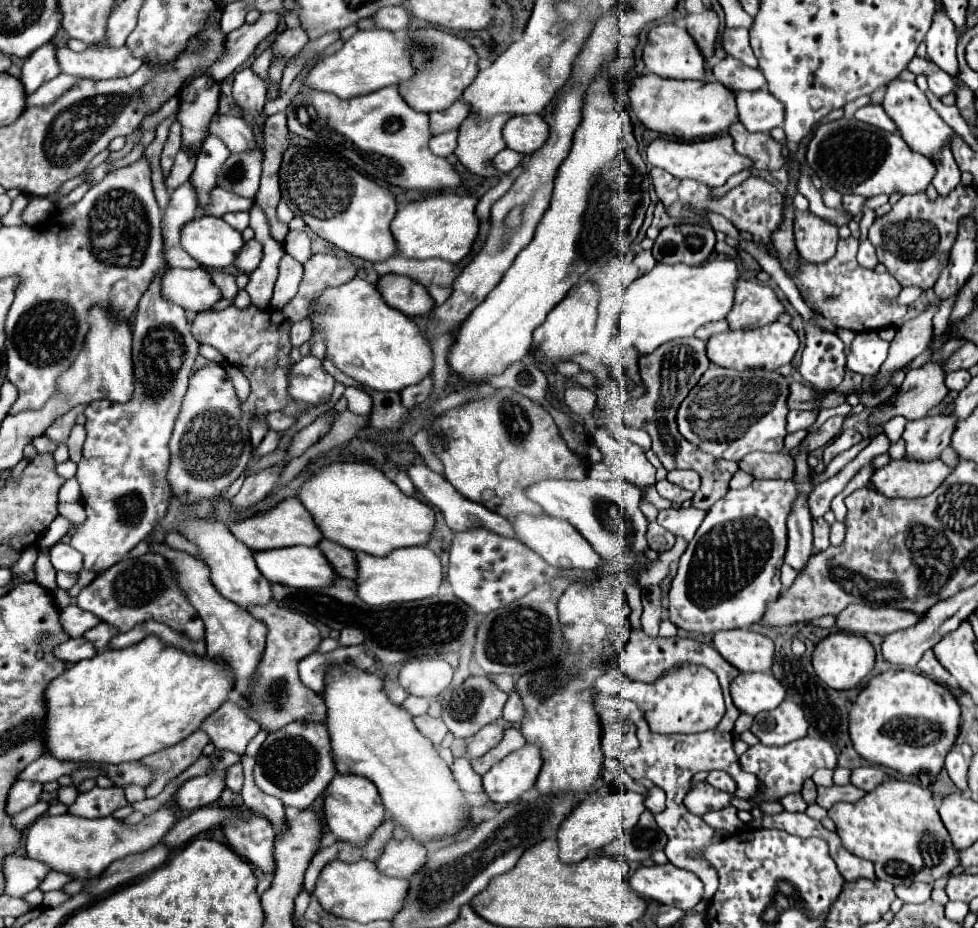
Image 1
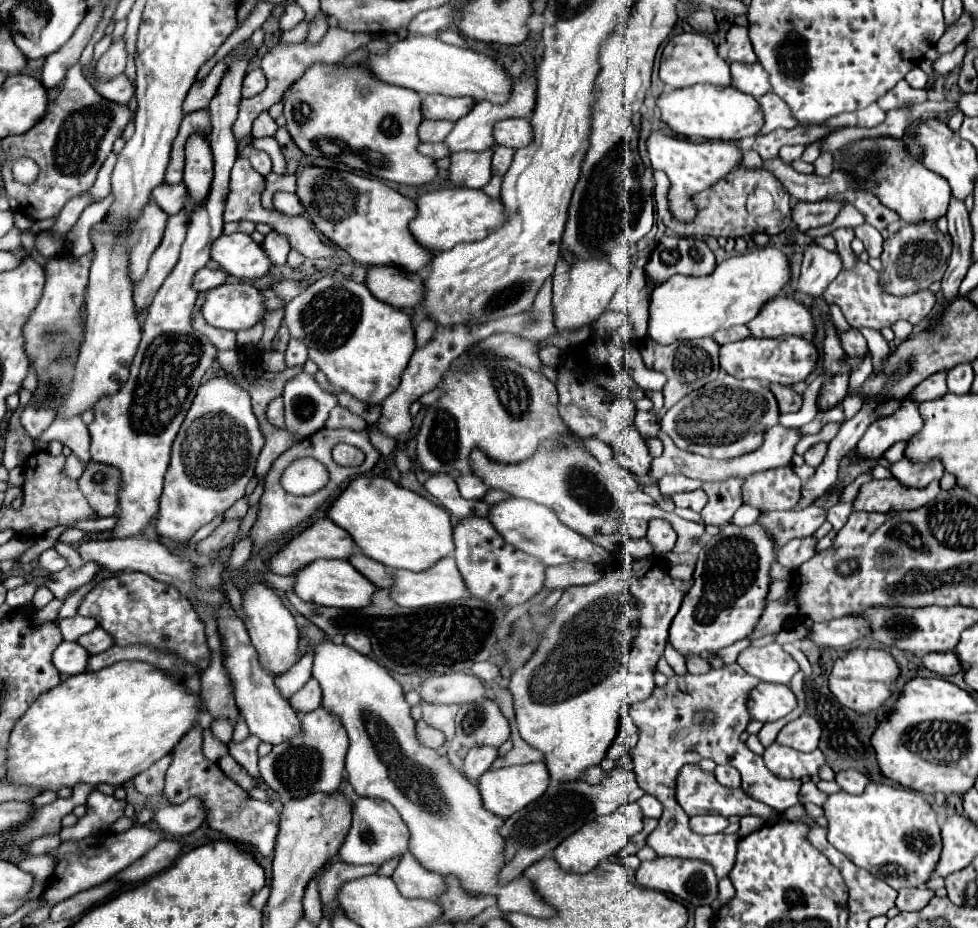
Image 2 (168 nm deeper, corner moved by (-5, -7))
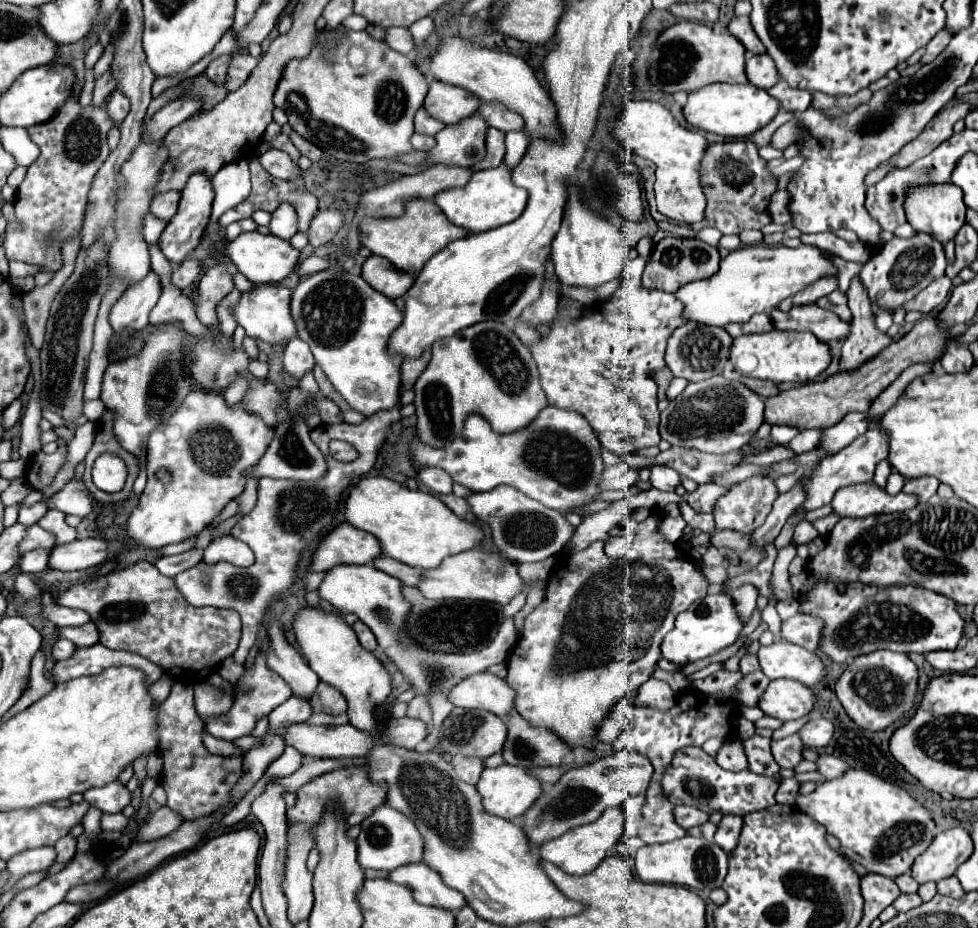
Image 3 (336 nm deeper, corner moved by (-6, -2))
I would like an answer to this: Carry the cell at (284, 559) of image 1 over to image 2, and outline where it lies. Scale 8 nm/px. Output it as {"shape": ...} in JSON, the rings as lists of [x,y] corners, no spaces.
{"shape":[[[316,560],[310,562],[304,570],[292,574],[294,578],[294,592],[304,602],[314,602],[320,606],[334,606],[334,608],[364,608],[370,602],[372,586],[360,572],[352,568],[348,560]]]}

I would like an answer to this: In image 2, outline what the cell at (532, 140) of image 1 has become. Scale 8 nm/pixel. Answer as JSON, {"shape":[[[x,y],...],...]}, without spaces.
{"shape":[[[508,118],[500,120],[494,128],[496,144],[508,146],[508,148],[524,148],[532,144],[532,126],[528,118]]]}

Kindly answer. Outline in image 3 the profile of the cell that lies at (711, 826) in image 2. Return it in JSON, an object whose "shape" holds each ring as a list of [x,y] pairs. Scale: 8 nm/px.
{"shape":[[[679,805],[673,809],[673,815],[675,815],[675,821],[677,825],[681,825],[683,829],[689,829],[693,825],[701,825],[709,819],[709,815],[697,807],[685,807],[685,805]]]}

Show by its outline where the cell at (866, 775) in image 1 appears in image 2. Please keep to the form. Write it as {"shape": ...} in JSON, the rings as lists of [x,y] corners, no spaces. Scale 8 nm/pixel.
{"shape":[[[844,770],[844,772],[836,774],[836,782],[848,794],[862,794],[864,788],[868,786],[870,778],[866,774],[862,774],[862,772],[856,772],[856,770]]]}

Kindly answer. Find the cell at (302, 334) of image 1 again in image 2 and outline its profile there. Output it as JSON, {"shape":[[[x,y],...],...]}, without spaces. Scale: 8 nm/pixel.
{"shape":[[[290,338],[288,348],[286,348],[286,364],[298,366],[298,364],[304,364],[306,360],[308,360],[308,350],[304,342],[300,342],[298,338]]]}

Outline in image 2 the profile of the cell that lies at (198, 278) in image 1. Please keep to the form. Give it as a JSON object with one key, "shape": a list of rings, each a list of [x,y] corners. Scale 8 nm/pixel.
{"shape":[[[228,282],[206,292],[200,308],[204,320],[226,330],[242,330],[262,320],[266,308],[264,298],[246,282]]]}

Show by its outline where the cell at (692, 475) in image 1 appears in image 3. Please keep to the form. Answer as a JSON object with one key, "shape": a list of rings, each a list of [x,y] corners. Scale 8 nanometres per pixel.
{"shape":[[[653,465],[649,483],[659,491],[675,491],[675,487],[681,485],[681,479],[675,469],[669,469],[667,465]]]}

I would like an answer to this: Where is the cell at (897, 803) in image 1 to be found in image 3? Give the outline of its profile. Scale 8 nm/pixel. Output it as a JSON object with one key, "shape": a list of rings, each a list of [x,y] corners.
{"shape":[[[847,769],[843,777],[823,781],[817,785],[817,789],[809,795],[799,795],[795,807],[801,809],[801,813],[813,817],[821,825],[825,825],[827,833],[839,839],[841,853],[851,859],[853,863],[859,863],[867,867],[871,873],[879,873],[885,877],[897,877],[911,869],[917,855],[921,855],[929,843],[935,837],[935,823],[929,815],[929,811],[917,803],[905,789],[901,789],[890,778],[884,778],[876,773],[869,773],[865,769]]]}

